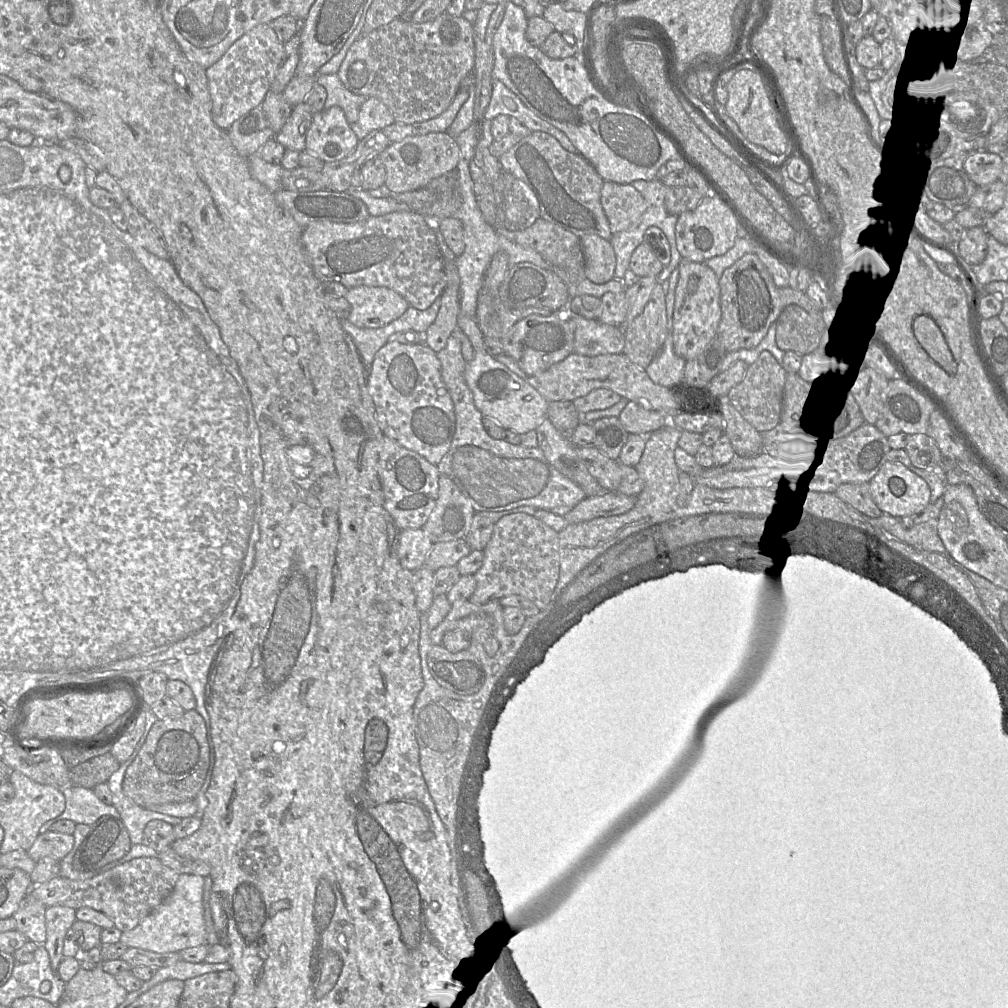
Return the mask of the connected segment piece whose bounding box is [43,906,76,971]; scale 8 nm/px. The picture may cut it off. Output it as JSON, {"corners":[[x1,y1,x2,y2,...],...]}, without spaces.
{"corners":[[67,906,46,907,46,941,44,947,49,954,51,967,58,970,59,964,64,958,64,938,76,920,76,910]]}

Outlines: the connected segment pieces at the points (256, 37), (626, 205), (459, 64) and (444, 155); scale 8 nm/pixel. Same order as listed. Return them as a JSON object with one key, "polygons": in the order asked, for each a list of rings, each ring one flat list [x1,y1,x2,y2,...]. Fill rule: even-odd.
{"polygons":[[[260,24,235,41,215,64,206,69,212,118,219,128,228,130,237,119,262,104,284,57,284,44,269,24]],[[604,181,601,205,612,234,635,230,646,210,645,201,631,184]],[[444,12,424,23,397,18,367,35,360,35,347,51,337,74,352,93,380,99,392,113,395,122,413,124,435,118,449,107,473,72,474,60,473,24,463,16]],[[431,132,407,136,383,150,379,157,386,170,385,185,393,193,403,193,426,187,432,180,457,168,459,147,449,132]]]}

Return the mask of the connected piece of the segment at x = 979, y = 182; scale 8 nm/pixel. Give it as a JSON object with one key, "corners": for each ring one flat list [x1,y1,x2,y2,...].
{"corners":[[979,150,965,158,963,168,978,187,992,184,999,179,1002,173,1002,155,987,150]]}

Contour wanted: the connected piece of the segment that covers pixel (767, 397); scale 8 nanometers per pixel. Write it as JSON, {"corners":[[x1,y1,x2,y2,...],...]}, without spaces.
{"corners":[[768,351,748,366,744,378,730,389,728,396,739,413,760,433,779,425,782,394,786,380,783,366]]}

